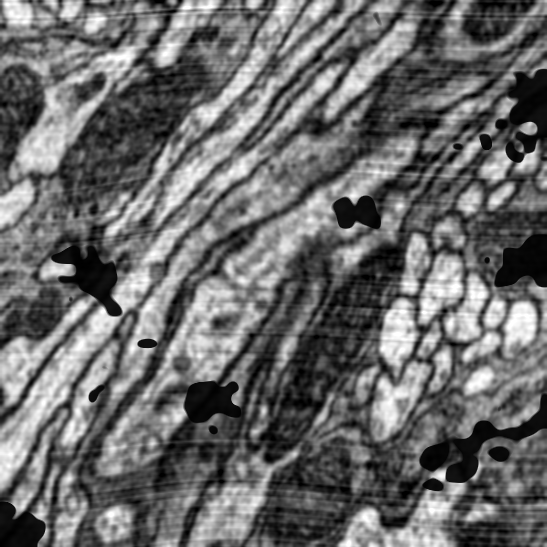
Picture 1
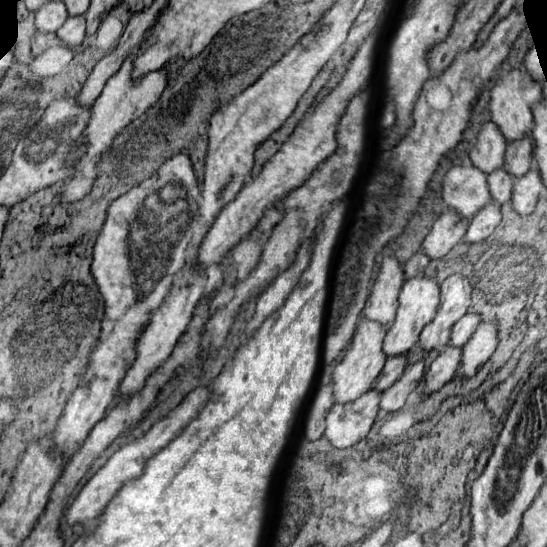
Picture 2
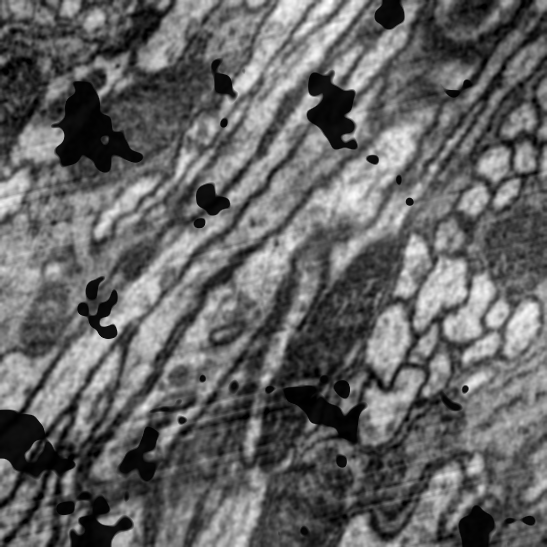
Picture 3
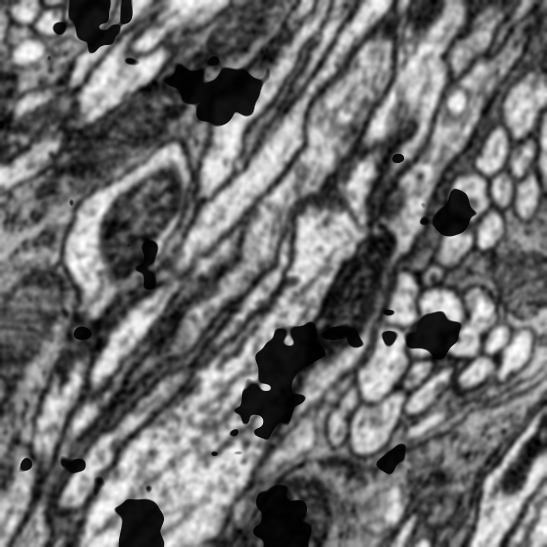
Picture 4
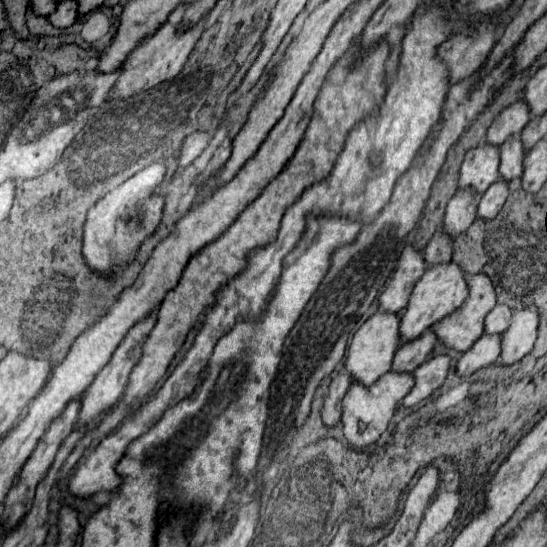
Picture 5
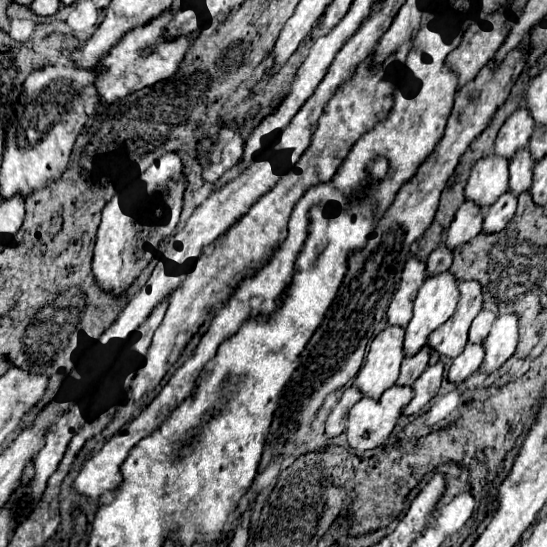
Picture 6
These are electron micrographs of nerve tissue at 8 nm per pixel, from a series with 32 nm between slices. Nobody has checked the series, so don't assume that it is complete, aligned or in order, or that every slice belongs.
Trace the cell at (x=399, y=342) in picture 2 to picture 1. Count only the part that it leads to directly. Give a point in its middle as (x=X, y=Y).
(x=446, y=285)

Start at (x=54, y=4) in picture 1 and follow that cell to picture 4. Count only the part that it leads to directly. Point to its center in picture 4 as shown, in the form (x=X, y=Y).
(x=25, y=12)

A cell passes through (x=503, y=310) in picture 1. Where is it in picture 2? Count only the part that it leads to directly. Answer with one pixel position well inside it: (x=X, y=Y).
(x=461, y=332)

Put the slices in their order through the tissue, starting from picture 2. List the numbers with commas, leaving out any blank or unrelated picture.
2, 4, 6, 5, 3, 1

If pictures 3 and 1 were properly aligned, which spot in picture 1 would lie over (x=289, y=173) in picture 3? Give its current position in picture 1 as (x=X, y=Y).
(x=279, y=167)

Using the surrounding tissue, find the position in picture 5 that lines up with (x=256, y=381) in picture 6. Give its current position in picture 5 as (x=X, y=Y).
(x=251, y=375)

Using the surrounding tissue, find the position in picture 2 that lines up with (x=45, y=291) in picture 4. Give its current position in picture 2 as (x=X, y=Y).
(x=74, y=306)

